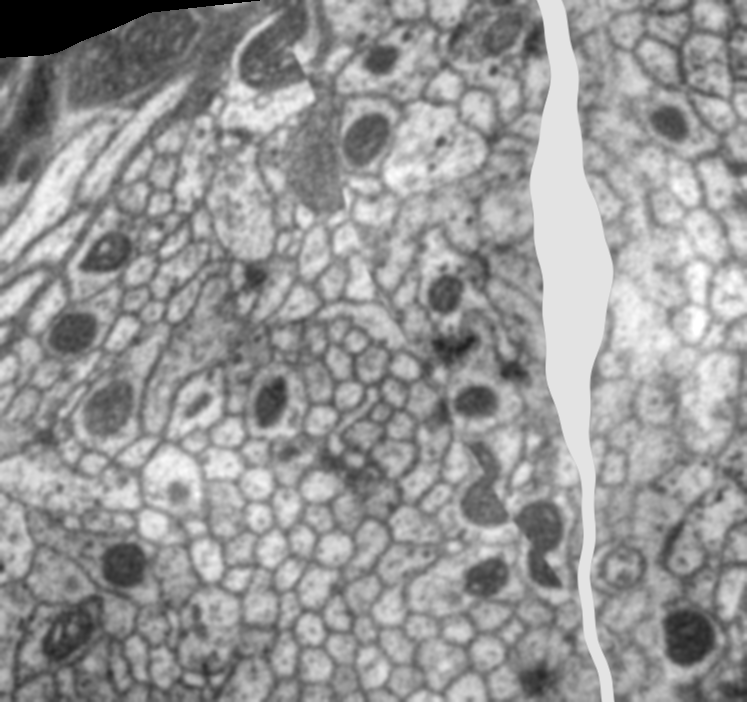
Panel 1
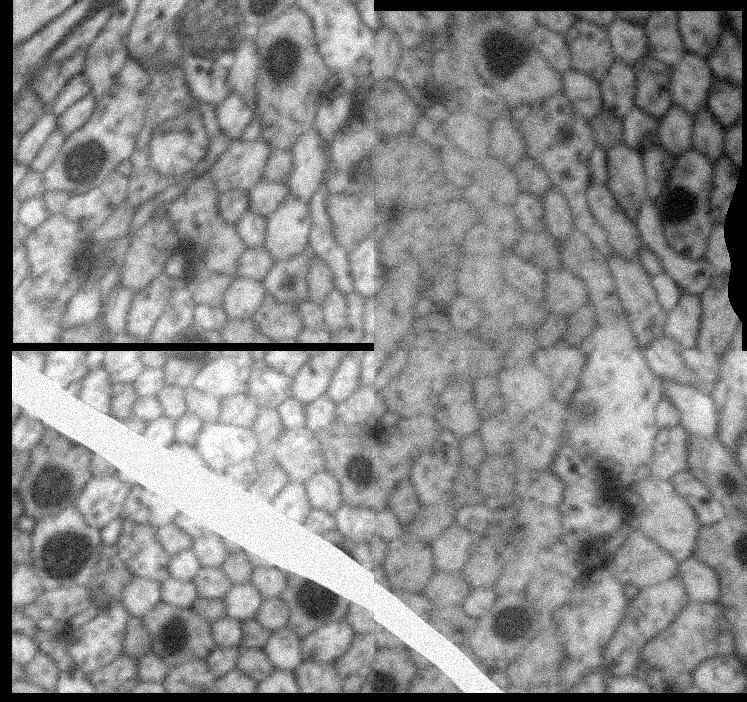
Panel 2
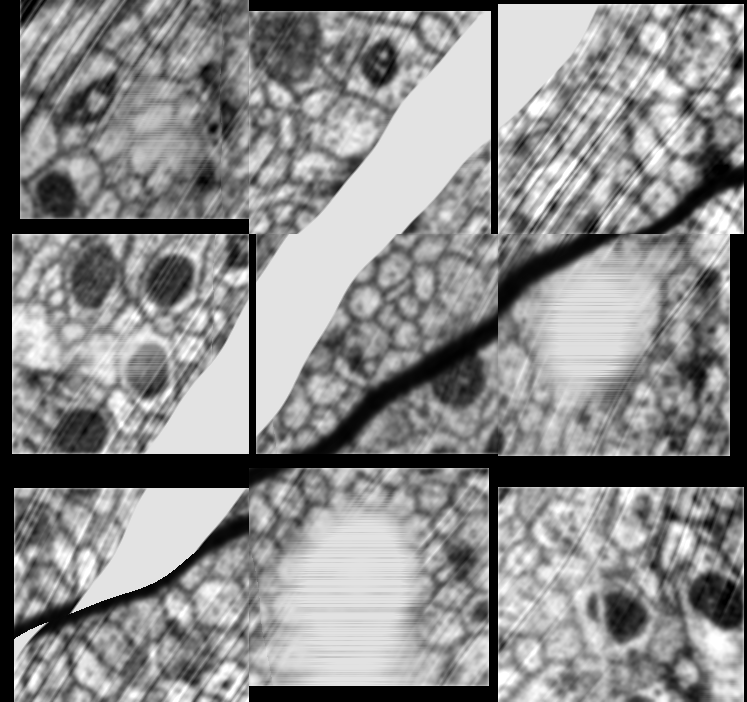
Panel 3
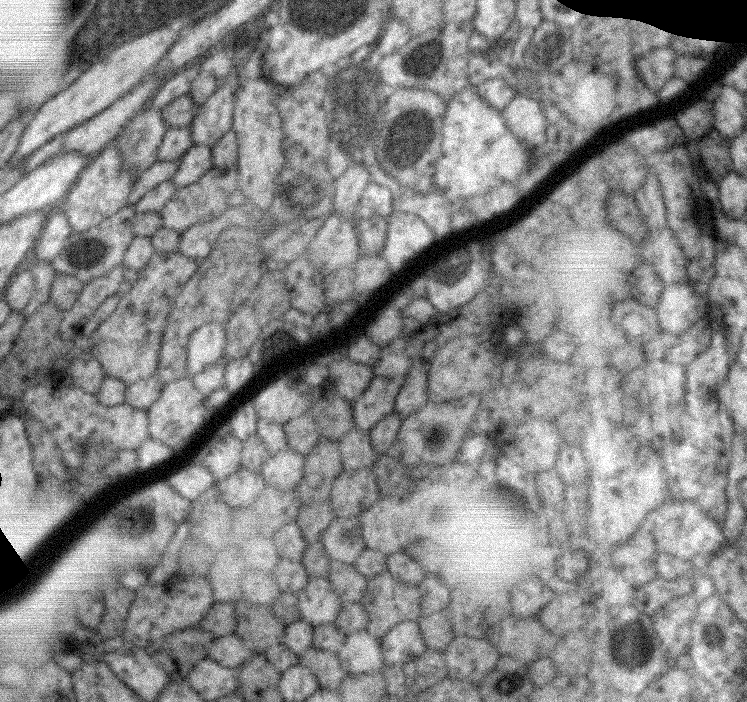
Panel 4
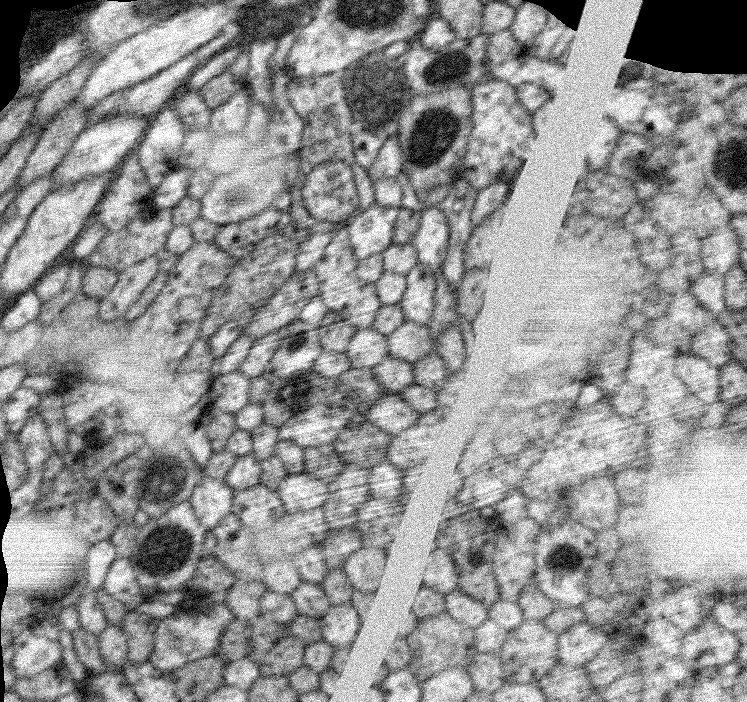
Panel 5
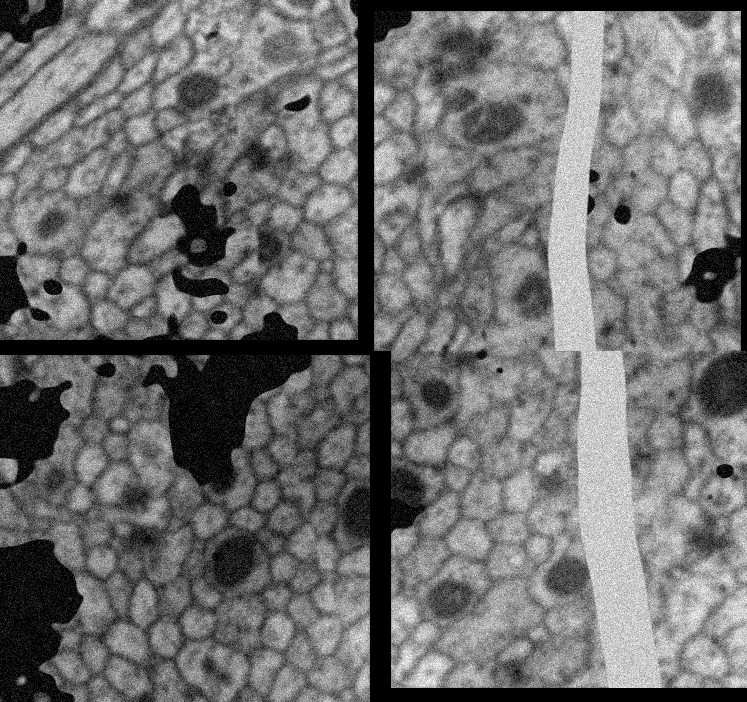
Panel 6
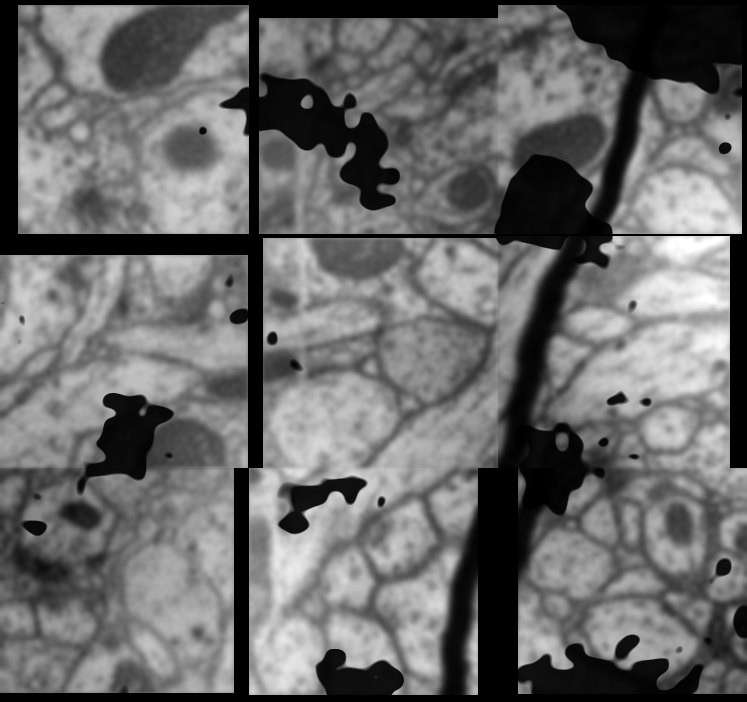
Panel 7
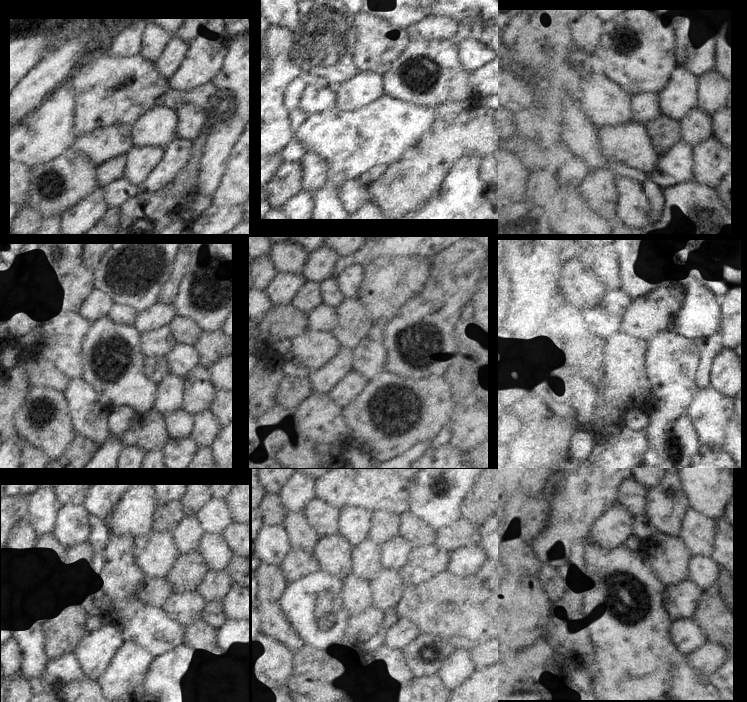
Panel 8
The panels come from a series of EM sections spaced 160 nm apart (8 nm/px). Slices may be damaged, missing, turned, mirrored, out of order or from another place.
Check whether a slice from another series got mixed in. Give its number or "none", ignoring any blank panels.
7

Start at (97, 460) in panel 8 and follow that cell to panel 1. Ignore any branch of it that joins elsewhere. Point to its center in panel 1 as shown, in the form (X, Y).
(208, 555)

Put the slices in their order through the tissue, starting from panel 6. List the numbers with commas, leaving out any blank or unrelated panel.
6, 2, 5, 4, 1, 3, 8

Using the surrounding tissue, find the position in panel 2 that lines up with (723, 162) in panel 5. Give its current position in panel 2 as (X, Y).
(496, 71)

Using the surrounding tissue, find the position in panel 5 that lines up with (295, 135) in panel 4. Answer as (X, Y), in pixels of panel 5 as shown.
(326, 133)

